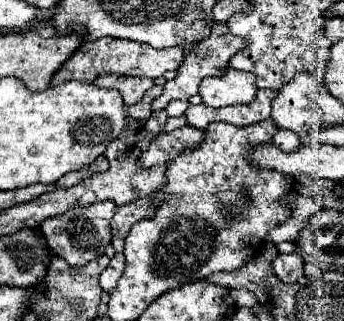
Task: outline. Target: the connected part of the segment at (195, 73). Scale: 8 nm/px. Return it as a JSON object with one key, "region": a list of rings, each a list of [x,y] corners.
{"region":[[[213,23],[213,29],[211,29],[211,35],[203,41],[197,41],[193,43],[191,51],[185,55],[179,71],[177,71],[177,77],[173,81],[167,81],[165,87],[163,87],[163,93],[161,97],[157,97],[153,101],[153,111],[159,111],[159,109],[165,109],[171,101],[175,99],[189,99],[193,95],[197,95],[199,91],[199,83],[205,79],[205,77],[211,77],[211,75],[223,75],[225,67],[229,67],[229,59],[233,53],[241,51],[241,47],[245,47],[245,39],[237,39],[237,35],[233,35],[227,27],[227,23]]]}

